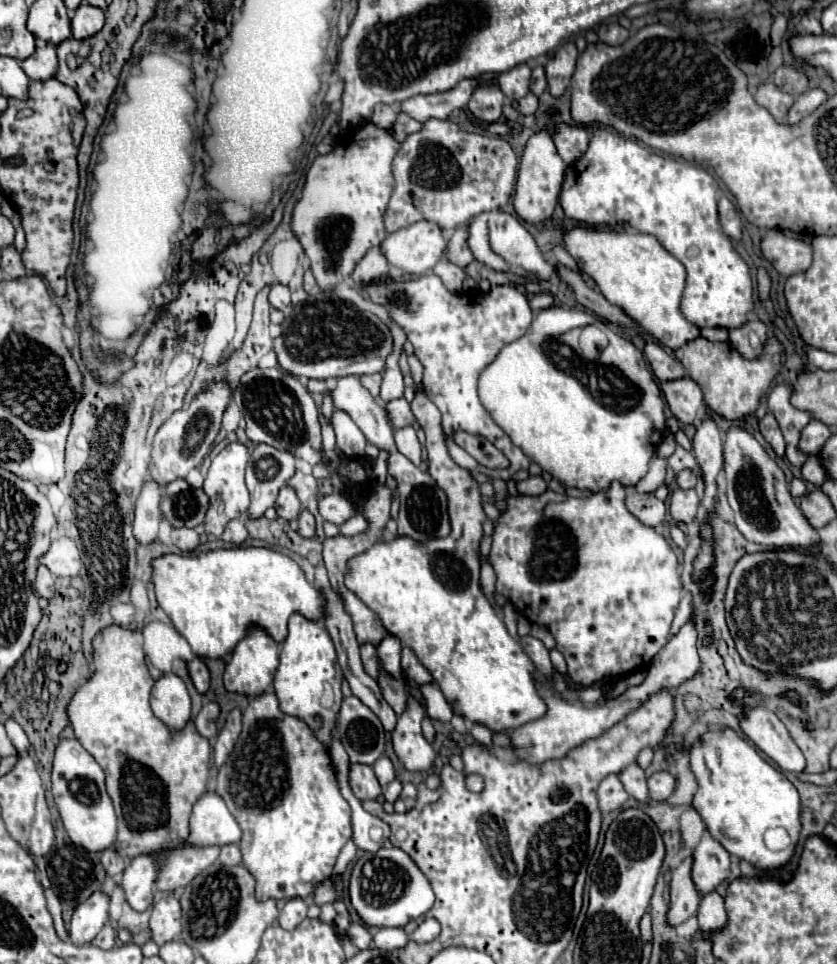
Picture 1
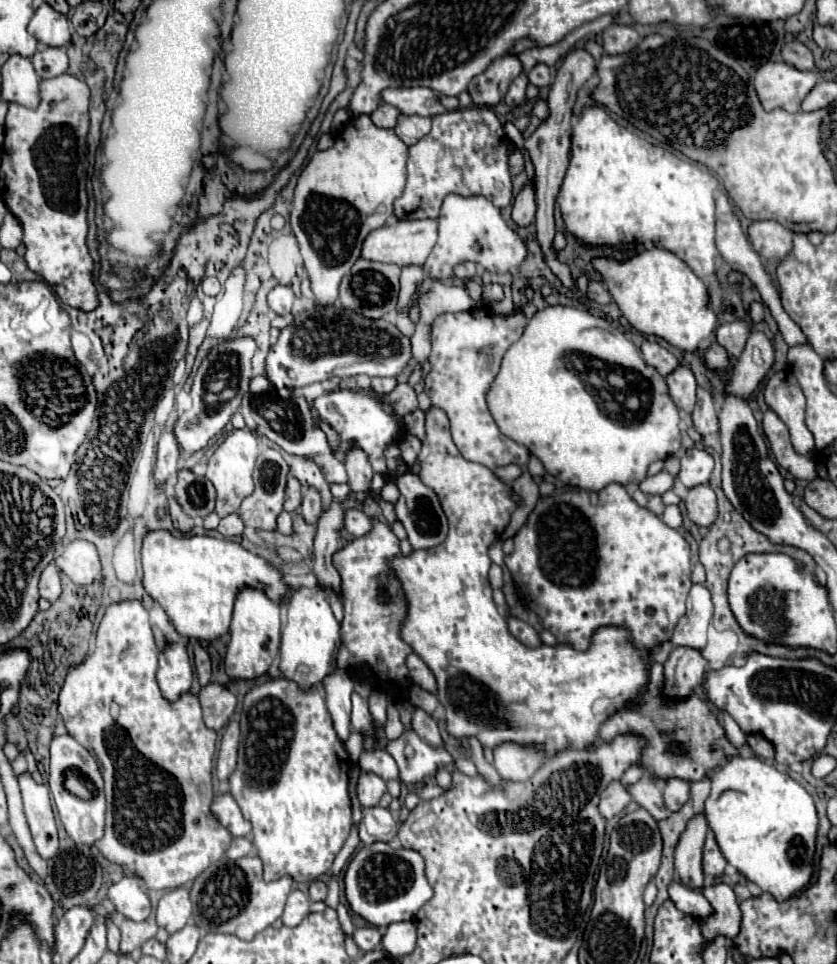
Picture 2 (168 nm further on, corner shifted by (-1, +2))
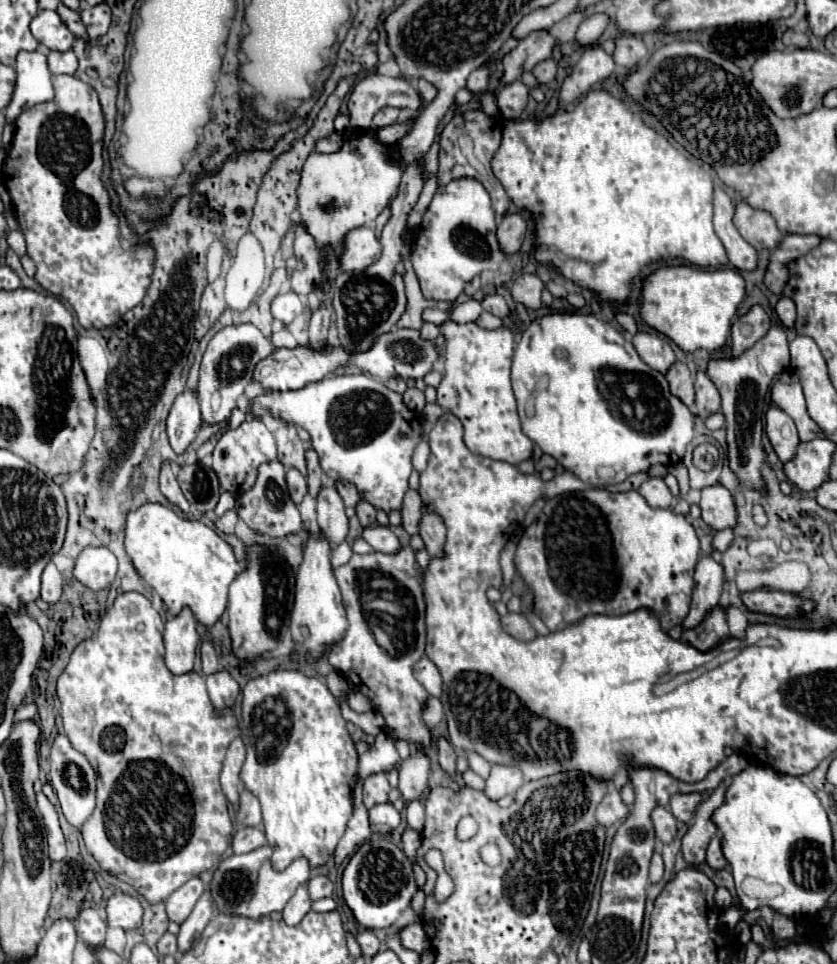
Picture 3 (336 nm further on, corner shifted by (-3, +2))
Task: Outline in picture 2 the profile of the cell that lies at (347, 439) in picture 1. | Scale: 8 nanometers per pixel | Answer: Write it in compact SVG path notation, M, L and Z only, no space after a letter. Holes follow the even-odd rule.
M351 445L347 449L345 469L347 469L347 475L349 475L349 487L357 493L359 501L363 501L367 491L369 491L369 485L371 485L373 469L371 469L367 453L359 445Z

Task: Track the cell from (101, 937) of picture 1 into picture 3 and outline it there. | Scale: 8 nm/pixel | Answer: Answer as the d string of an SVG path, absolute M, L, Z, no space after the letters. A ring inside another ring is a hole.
M87 907L81 909L77 919L75 919L75 927L77 927L77 937L89 945L103 945L105 941L105 931L107 931L107 923L103 921L101 913L95 907Z

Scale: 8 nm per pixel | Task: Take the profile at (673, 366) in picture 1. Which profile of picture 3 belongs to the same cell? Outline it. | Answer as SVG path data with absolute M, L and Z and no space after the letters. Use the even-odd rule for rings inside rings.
M637 333L633 337L633 345L639 357L643 357L643 361L659 373L667 373L667 369L675 363L675 353L669 341L661 339L655 333Z

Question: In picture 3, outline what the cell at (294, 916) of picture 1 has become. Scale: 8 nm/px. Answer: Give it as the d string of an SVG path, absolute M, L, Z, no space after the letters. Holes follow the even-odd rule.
M301 885L295 895L287 901L285 909L283 909L283 921L287 925L297 925L305 915L307 911L311 909L311 899L309 899L309 893L307 893L307 887Z

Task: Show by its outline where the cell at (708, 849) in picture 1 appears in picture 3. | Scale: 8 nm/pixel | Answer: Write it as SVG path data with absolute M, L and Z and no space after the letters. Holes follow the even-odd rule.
M717 833L713 839L711 839L711 845L707 849L707 863L711 869L725 869L727 867L727 859L723 857L723 851L721 851L721 835Z

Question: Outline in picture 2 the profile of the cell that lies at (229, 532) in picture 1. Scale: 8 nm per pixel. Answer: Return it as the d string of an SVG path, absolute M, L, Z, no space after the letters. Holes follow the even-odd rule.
M237 513L229 515L229 517L223 517L217 531L223 535L223 537L237 537L237 535L243 535L243 521Z

